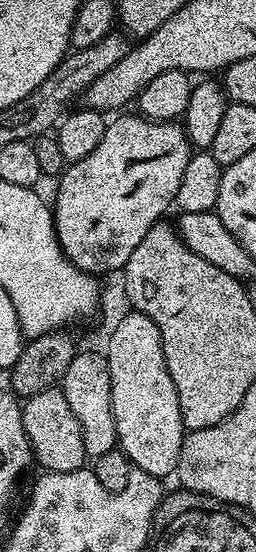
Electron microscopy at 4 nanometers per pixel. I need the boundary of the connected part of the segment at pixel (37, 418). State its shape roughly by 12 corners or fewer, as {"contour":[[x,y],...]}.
{"contour":[[59,386],[22,403],[25,436],[44,471],[88,461],[81,424]]}

